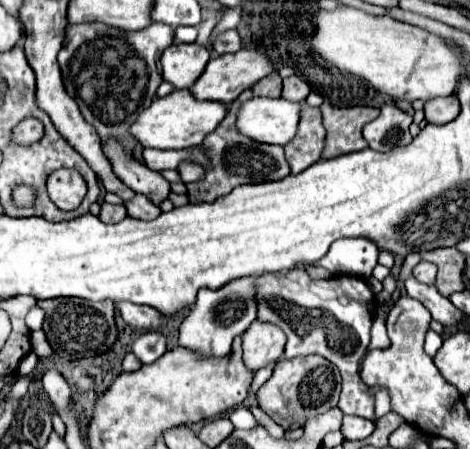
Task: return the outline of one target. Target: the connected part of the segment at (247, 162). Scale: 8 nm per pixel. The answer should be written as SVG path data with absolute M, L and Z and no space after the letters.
M274 72L274 74L268 74L266 78L262 78L262 82L256 82L254 86L246 88L238 96L238 100L234 100L230 104L230 108L226 112L226 118L202 142L202 146L206 148L206 154L210 158L210 168L206 170L204 180L188 184L188 202L190 204L212 202L212 200L228 194L232 188L236 188L240 184L258 184L258 182L268 182L268 180L280 180L280 178L290 174L290 168L288 168L288 162L284 158L284 148L282 146L270 146L270 144L254 142L254 140L242 136L236 130L236 124L234 124L236 112L238 112L242 102L246 102L254 96L280 96L280 90L282 90L282 78L278 76L278 72Z

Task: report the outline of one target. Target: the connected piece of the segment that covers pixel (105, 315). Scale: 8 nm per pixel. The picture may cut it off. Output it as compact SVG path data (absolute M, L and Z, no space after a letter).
M52 298L52 300L40 300L38 306L44 308L46 312L44 332L48 336L48 342L52 350L64 360L100 356L112 348L118 336L114 324L114 304L110 300L90 302L82 298Z

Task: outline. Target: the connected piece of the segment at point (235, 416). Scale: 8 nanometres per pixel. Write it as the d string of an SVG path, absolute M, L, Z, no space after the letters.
M236 408L228 414L228 418L232 420L232 424L236 428L242 428L242 430L252 430L256 426L256 418L252 416L252 412L248 408Z

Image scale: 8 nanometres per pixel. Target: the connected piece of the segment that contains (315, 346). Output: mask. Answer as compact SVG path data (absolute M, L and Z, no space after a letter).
M294 268L288 272L262 274L256 282L256 298L258 298L258 320L280 326L288 336L284 358L318 354L330 360L342 374L342 392L340 392L340 402L338 402L338 408L342 410L342 414L362 416L362 418L376 422L374 396L368 394L370 388L362 384L358 376L358 360L364 356L370 344L370 326L372 326L372 316L374 316L374 294L368 282L362 278L354 278L354 276L332 276L328 280L312 280L302 268Z

